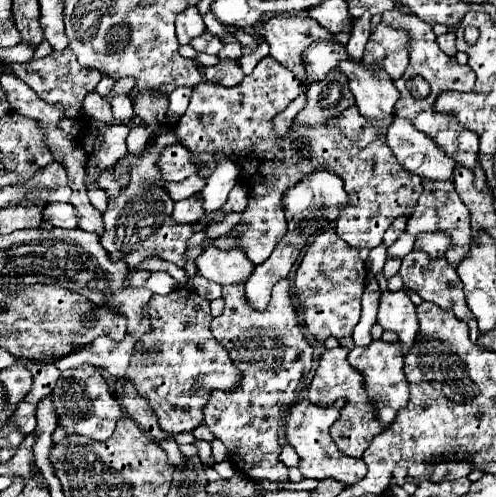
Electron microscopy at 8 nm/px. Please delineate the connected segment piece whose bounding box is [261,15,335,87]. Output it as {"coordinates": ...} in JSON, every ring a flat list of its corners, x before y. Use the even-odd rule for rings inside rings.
{"coordinates":[[277,15,265,19,261,35,271,45,271,57,285,69,293,71,301,87,307,87,305,65,301,63,305,47,309,47,315,41,335,39,333,33,325,31,307,15]]}

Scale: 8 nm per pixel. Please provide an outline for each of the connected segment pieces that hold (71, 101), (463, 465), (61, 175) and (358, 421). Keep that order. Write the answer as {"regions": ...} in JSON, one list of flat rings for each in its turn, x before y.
{"regions":[[[69,49,63,51,53,51,51,55,43,57,43,59,31,59,27,63,17,63,11,65,13,73,23,79,41,99,45,99,47,103,65,103,69,109,65,111,65,117,73,117,73,119,81,119,83,117,83,109,81,103,85,99,87,93,91,93,95,89,95,85,101,79,101,73,95,69,85,69,77,63,75,55]],[[449,461,447,463,450,467,450,471,445,480,456,480,467,477,473,469,473,465,466,462]],[[51,161,41,171,37,171,37,175,33,175,33,179,29,179,29,183,23,183,23,187,27,187,27,189,35,189,35,187,57,189,61,185,67,185,67,181,69,179,67,179,65,167,57,161]],[[343,347,325,351,321,355,319,367,317,367,315,377,313,377,311,385,309,385,309,401,311,403,321,405,321,407,333,407,337,399,343,399,345,405,343,405,343,411,339,411,341,415,339,415,337,423,333,423,333,427,329,429,331,431,331,437,333,437,333,443,337,445,337,449,341,453,345,453,349,457,361,457,363,451,369,447,371,439,377,433,381,433,385,429,385,425,379,423,373,417,373,407,369,403,369,397,365,395,361,373,359,371,353,371,353,367,349,367,347,351]]]}

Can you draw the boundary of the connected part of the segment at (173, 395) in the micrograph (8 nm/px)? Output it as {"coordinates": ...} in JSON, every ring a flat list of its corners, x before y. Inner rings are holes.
{"coordinates":[[181,287,167,295,153,295,149,301,149,315,153,331,143,339,143,347,157,347,159,355,155,361,147,363,135,349,127,377,137,385,137,391,149,399,161,429,173,433,193,431,203,423,203,409,209,395,215,389,233,391,233,387,241,383,241,371,237,371,225,347,213,339,209,329,213,319,209,301,201,299,195,291]]}

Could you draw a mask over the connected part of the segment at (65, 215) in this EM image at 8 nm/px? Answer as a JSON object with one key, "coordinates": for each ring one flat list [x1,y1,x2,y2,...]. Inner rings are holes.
{"coordinates":[[49,203,49,207,45,207,43,211,45,221,49,221,49,225,53,227,63,227,63,229,73,229,79,225,77,219,77,211,73,209,71,203]]}

